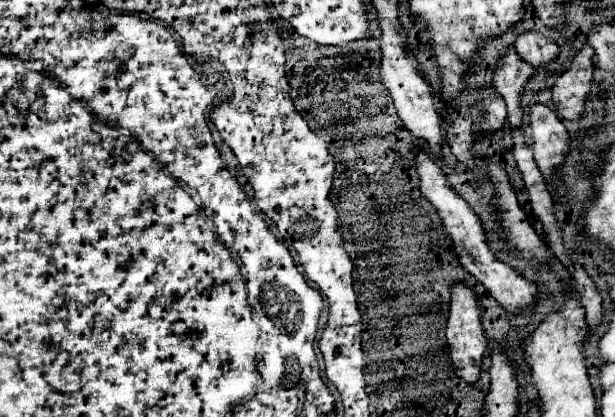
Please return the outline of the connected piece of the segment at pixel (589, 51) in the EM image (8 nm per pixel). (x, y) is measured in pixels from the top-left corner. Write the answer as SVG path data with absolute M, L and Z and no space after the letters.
M583 46L571 60L571 68L555 76L551 98L561 118L573 120L583 114L583 104L593 78L593 48Z

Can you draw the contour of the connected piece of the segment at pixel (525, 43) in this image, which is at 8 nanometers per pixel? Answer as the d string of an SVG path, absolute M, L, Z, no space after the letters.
M523 32L515 40L515 48L519 48L519 56L529 62L533 68L543 66L545 62L557 58L559 46L551 40L547 40L541 32Z

